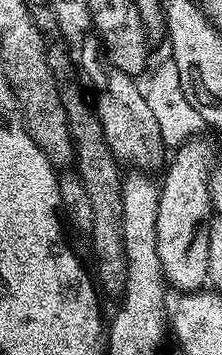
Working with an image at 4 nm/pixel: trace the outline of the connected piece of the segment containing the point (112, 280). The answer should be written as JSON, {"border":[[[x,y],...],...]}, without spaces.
{"border":[[[61,44],[50,45],[45,51],[45,59],[55,76],[55,84],[59,88],[59,100],[63,100],[63,112],[67,112],[67,128],[71,132],[73,141],[75,172],[83,180],[83,188],[87,188],[87,196],[91,199],[91,224],[93,225],[91,237],[93,237],[93,254],[97,257],[95,278],[104,293],[106,290],[107,293],[117,296],[125,289],[123,196],[121,195],[123,170],[107,144],[107,136],[103,136],[103,124],[99,124],[99,116],[93,111],[93,103],[87,97],[78,79],[77,70],[69,58],[68,50]]]}

